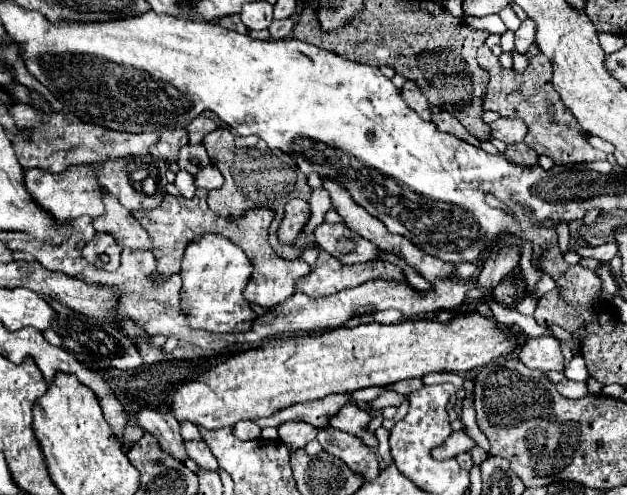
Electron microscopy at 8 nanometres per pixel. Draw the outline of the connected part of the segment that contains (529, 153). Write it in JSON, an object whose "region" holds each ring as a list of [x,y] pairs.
{"region":[[[512,143],[504,151],[506,159],[516,163],[516,165],[536,165],[538,163],[538,153],[530,149],[526,143]]]}

